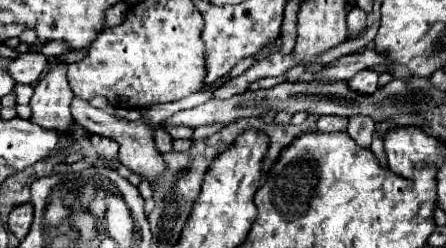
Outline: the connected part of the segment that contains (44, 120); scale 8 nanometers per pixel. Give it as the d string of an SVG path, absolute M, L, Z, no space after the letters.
M56 58L48 60L48 74L38 82L30 100L30 122L36 122L46 130L70 130L76 122L70 114L70 102L74 94L66 78L68 64L58 64Z

